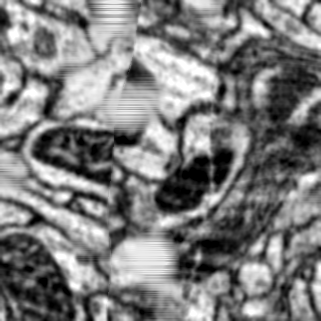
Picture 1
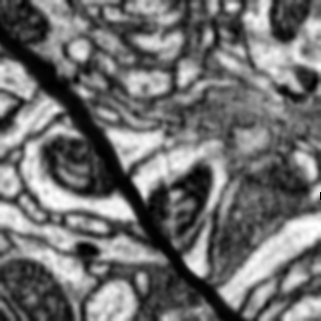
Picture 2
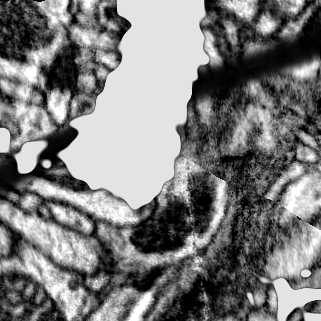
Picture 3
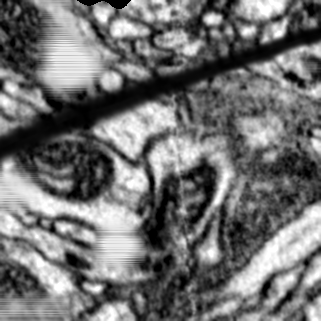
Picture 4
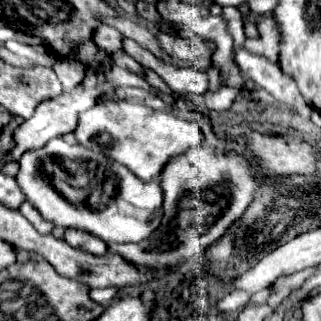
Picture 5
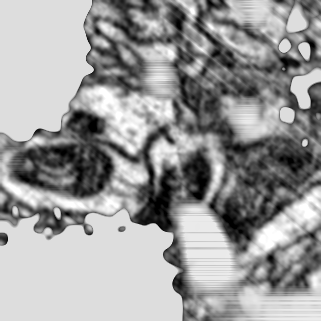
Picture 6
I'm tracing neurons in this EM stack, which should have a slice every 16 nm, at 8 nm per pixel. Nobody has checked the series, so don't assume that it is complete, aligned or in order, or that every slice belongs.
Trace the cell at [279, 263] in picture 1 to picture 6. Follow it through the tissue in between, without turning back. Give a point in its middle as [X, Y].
[262, 273]

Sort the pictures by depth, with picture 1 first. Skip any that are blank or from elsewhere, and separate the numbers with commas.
1, 3, 6, 5, 4, 2

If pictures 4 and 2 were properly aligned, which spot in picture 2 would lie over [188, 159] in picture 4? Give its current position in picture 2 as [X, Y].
[179, 170]

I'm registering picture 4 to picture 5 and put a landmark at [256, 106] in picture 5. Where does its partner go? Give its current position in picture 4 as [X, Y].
[235, 82]

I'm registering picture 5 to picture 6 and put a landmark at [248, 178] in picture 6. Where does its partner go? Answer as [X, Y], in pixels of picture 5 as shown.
[273, 207]

